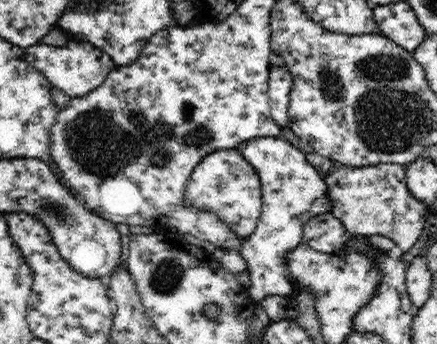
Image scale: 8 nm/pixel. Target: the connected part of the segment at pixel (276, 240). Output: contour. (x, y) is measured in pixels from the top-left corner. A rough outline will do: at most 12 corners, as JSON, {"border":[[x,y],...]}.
{"border":[[282,137],[237,150],[263,201],[240,249],[257,303],[288,296],[283,255],[332,209],[328,185]]}

